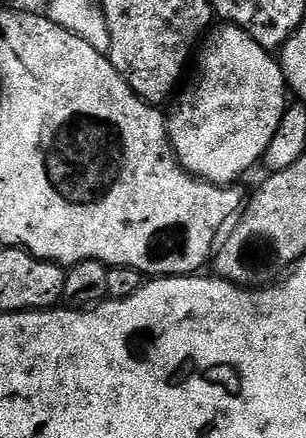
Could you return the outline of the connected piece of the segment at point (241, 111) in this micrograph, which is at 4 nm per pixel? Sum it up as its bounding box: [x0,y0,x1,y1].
[167,22,290,186]

